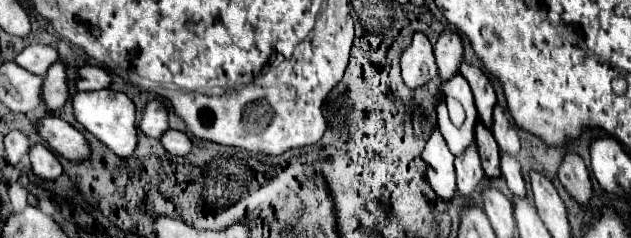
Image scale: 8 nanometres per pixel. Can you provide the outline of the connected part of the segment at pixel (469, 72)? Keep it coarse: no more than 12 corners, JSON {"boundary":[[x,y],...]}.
{"boundary":[[466,62],[460,74],[472,88],[480,122],[492,126],[496,94],[480,68]]}

